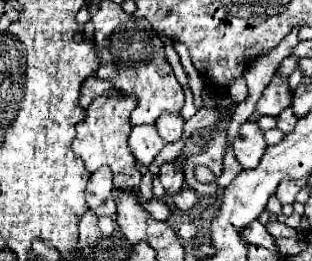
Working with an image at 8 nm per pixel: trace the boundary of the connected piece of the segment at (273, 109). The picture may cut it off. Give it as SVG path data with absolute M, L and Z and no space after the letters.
M274 79L262 93L260 101L256 103L256 109L260 115L272 115L276 117L280 111L290 107L292 103L292 91L286 85L286 79Z

